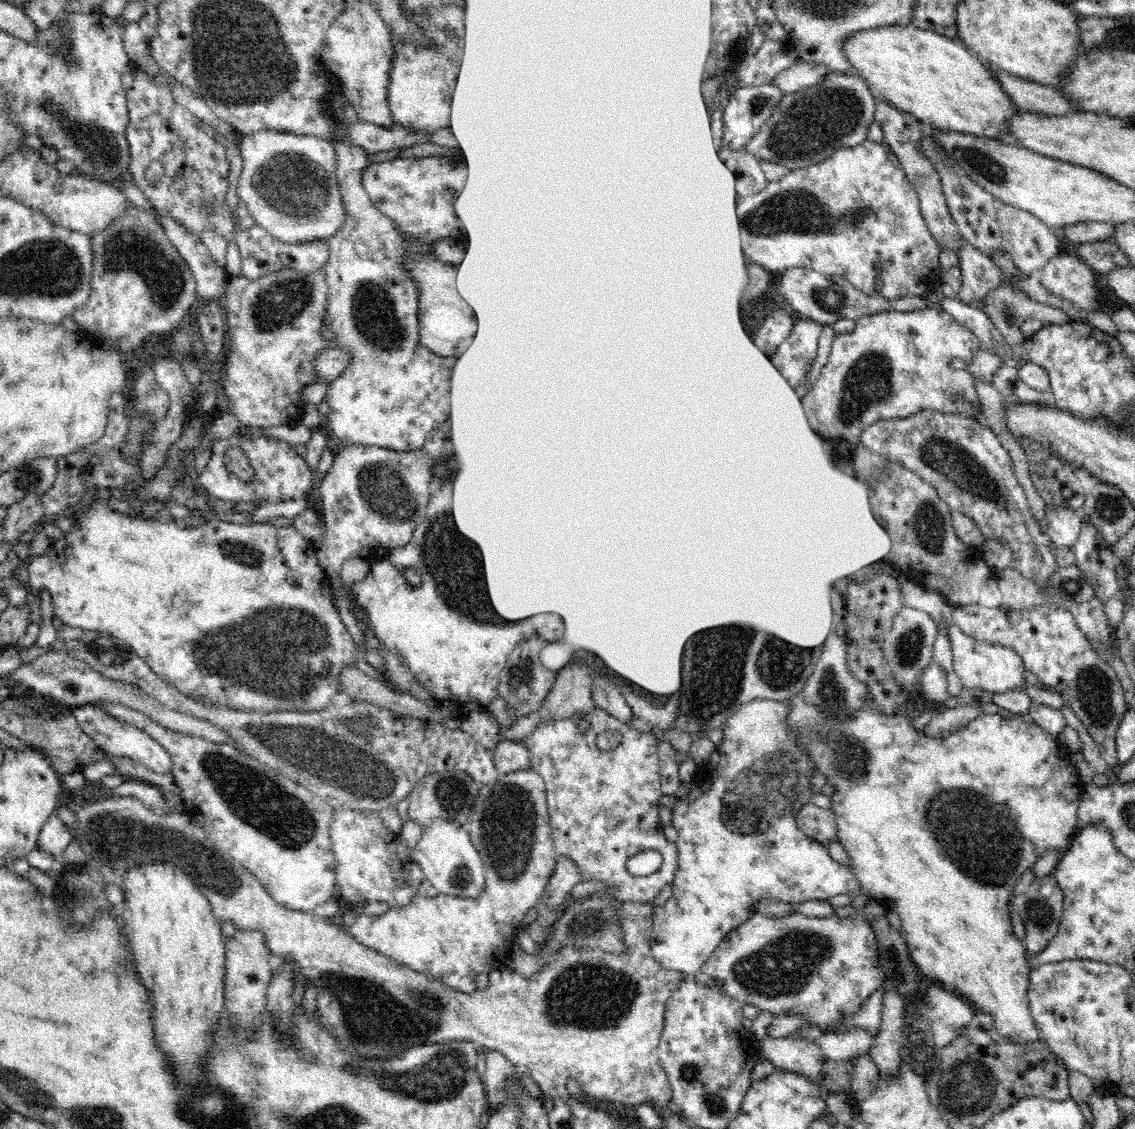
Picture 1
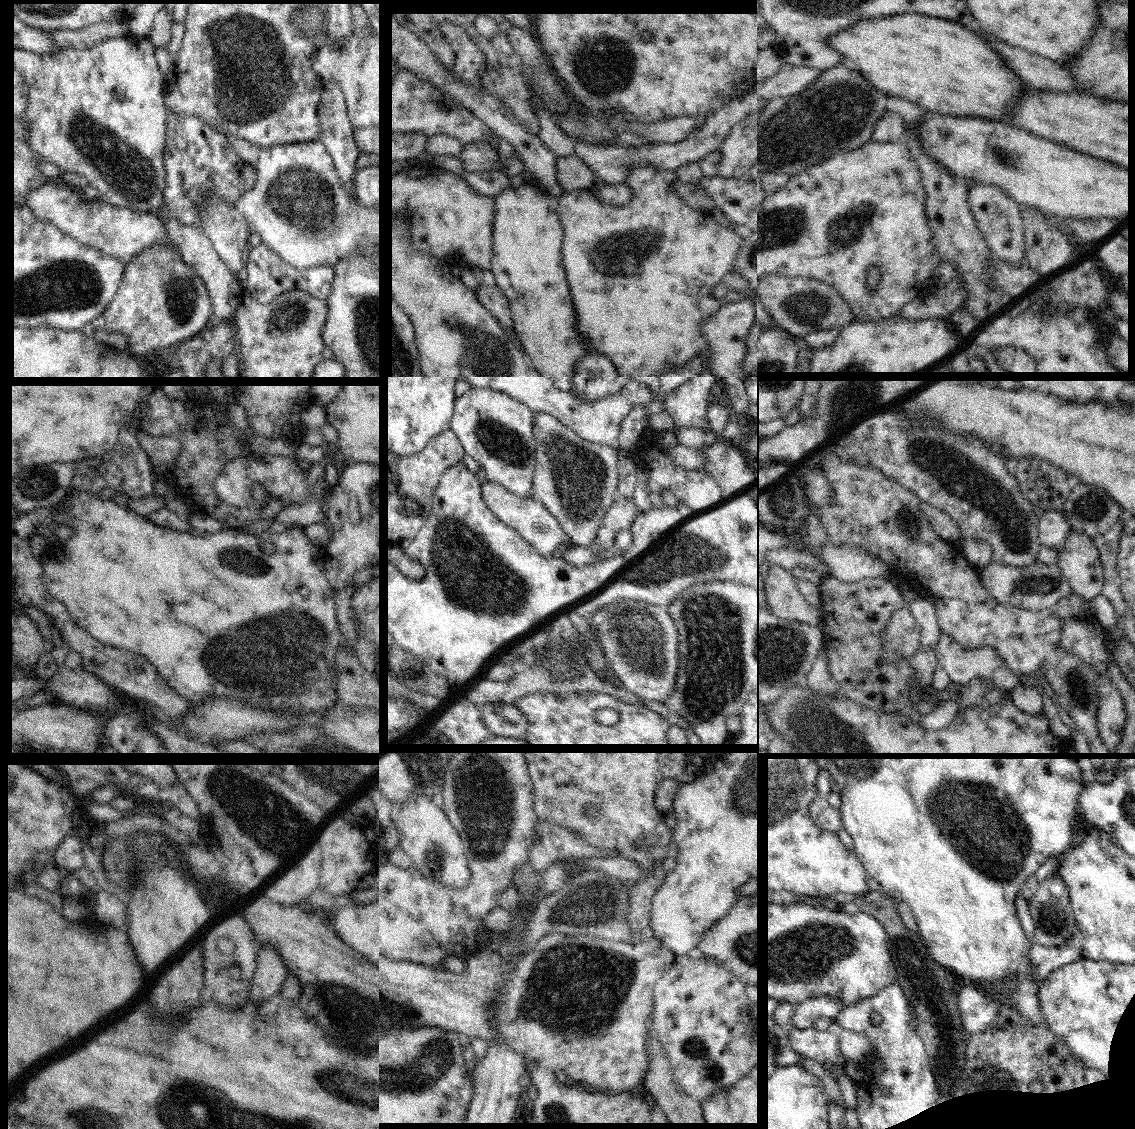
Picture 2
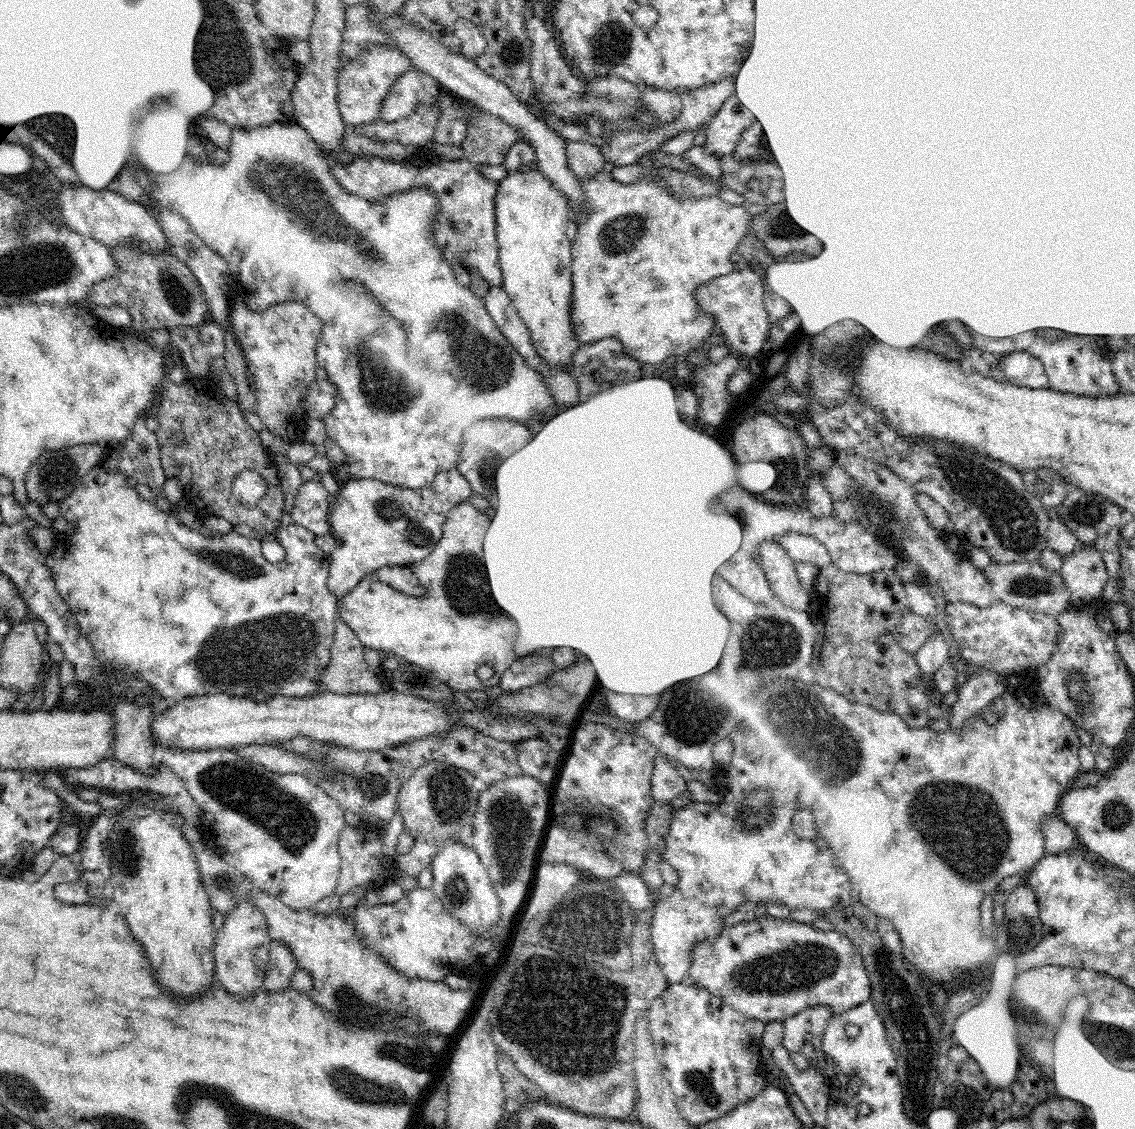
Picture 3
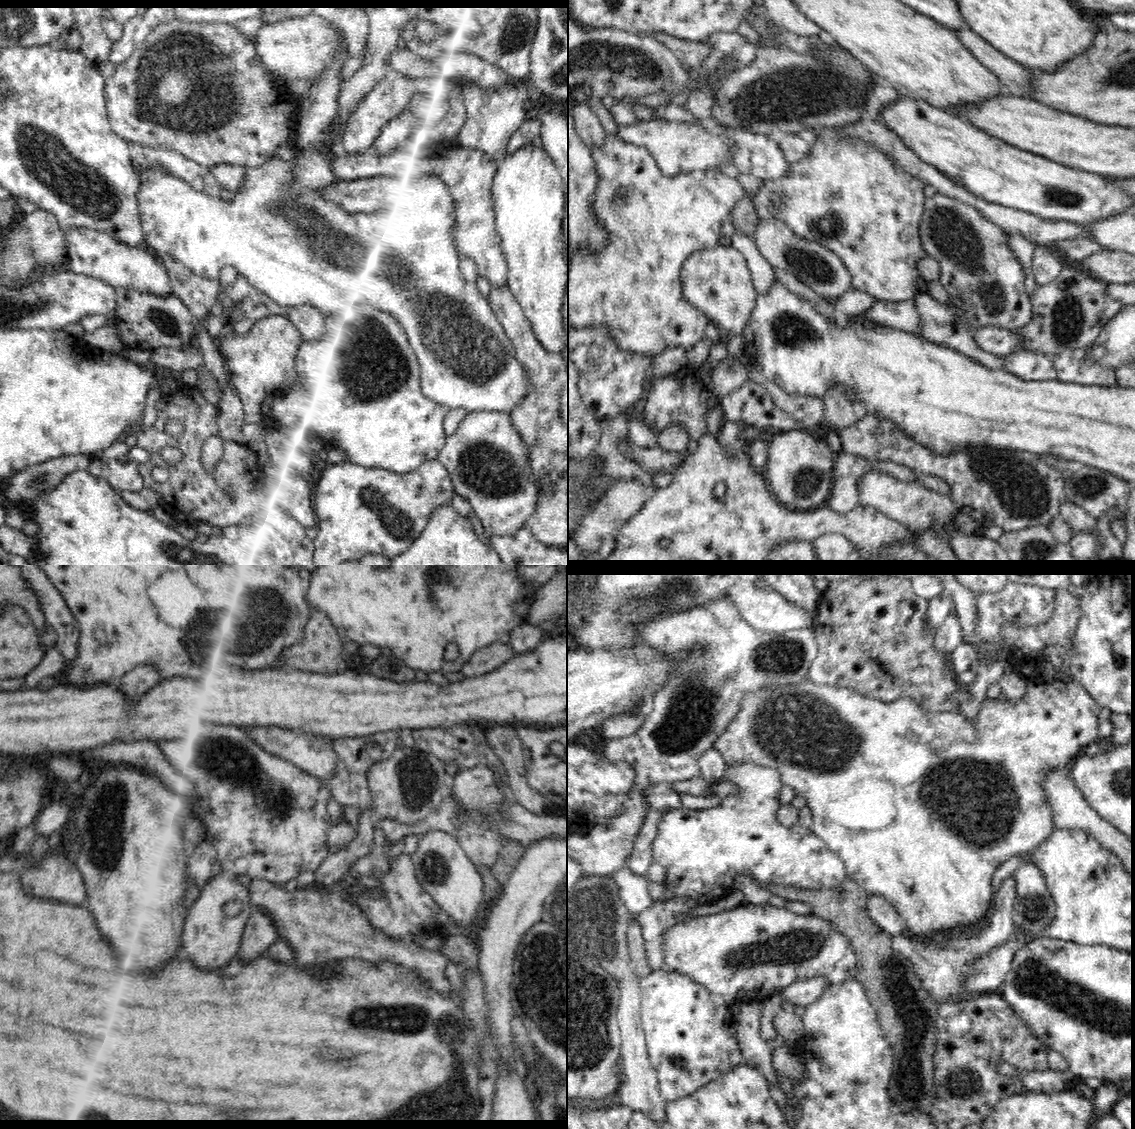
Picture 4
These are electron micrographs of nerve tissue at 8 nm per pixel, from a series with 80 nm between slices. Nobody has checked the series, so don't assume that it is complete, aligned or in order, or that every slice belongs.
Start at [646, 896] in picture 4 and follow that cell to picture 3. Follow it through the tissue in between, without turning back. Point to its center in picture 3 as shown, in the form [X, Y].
[636, 893]

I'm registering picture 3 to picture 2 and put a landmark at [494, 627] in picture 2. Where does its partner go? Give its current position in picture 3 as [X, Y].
[498, 637]

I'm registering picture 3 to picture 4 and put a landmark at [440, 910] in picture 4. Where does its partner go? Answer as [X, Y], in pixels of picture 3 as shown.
[460, 943]

